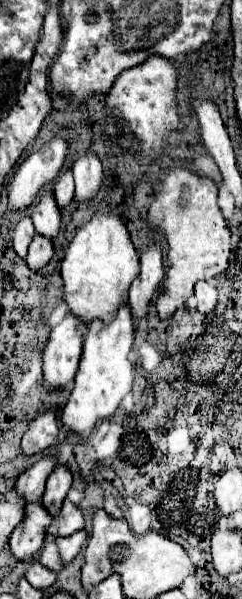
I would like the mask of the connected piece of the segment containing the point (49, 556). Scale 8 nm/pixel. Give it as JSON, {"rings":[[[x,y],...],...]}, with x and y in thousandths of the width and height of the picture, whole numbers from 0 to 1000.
{"rings":[[[190,907],[182,913],[174,913],[174,920],[165,920],[165,933],[157,933],[174,943],[190,943],[198,950],[215,950],[215,953],[256,953],[256,947],[264,947],[264,940],[256,940],[256,933],[248,933],[248,927],[240,927],[240,913],[231,913],[231,907]]]}

